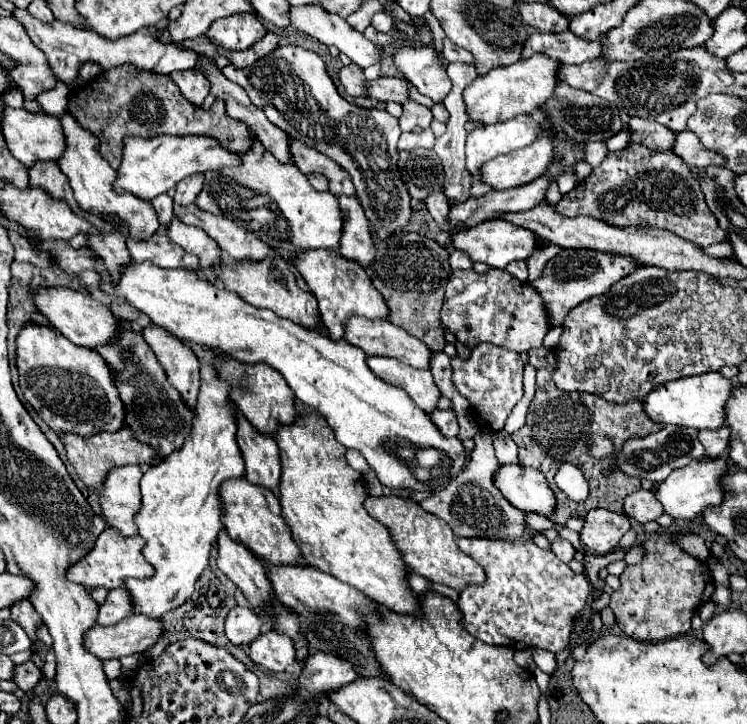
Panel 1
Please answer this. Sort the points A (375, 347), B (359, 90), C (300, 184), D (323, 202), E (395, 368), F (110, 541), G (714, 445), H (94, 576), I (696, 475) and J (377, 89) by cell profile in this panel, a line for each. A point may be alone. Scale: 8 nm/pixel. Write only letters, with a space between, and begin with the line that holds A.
A
B
C D
E
F H
G
I
J

